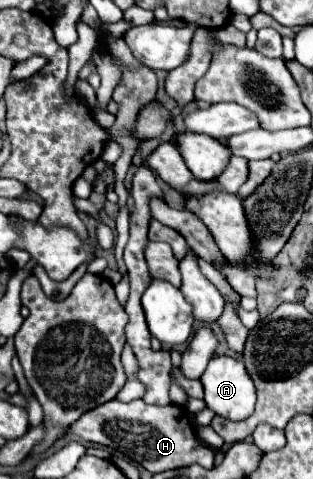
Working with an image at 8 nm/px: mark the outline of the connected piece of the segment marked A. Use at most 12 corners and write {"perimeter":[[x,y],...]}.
{"perimeter":[[212,358],[200,382],[214,414],[252,416],[256,388],[242,360]]}

